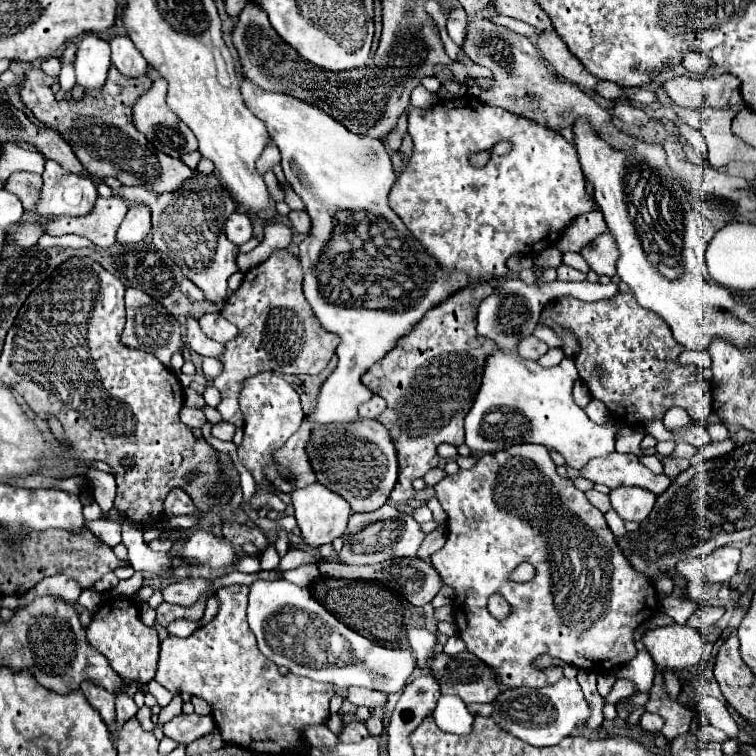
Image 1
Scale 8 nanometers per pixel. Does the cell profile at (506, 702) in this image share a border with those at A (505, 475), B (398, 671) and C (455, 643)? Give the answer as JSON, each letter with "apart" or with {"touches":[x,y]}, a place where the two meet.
{"A":{"touches":[534,688]},"B":"apart","C":"apart"}

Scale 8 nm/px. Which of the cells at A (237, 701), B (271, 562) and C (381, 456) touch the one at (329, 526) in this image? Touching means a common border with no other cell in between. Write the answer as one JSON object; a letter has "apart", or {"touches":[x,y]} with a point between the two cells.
{"A":"apart","B":"apart","C":{"touches":[337,493]}}

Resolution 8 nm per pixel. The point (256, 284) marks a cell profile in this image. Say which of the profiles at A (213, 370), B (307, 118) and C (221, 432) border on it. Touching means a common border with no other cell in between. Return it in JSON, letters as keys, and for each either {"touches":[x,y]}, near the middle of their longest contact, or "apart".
{"A":{"touches":[222,369]},"B":{"touches":[311,308]},"C":{"touches":[229,422]}}

